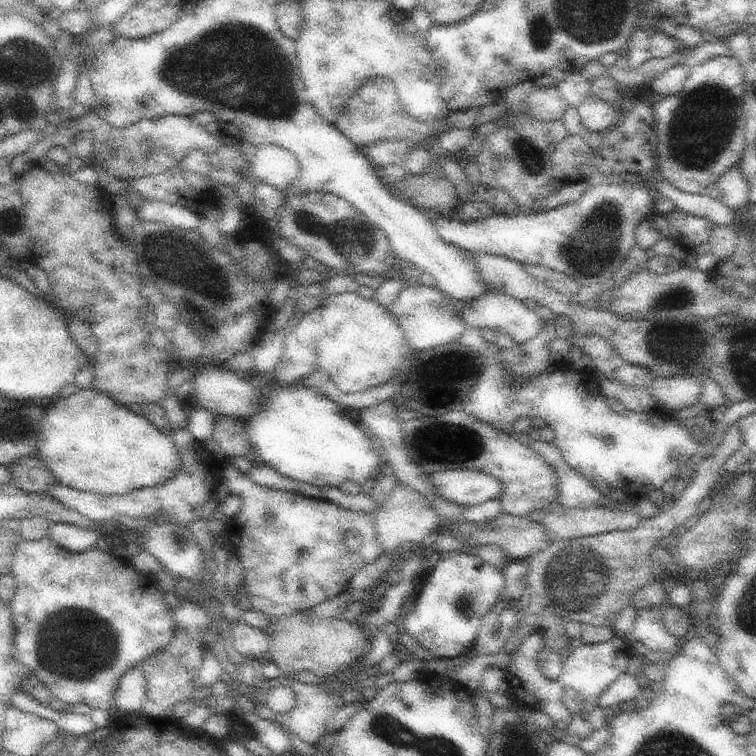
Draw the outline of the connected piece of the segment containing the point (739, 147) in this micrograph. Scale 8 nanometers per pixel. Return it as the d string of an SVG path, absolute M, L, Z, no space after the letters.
M717 56L701 66L693 66L689 70L689 78L683 90L675 96L653 100L653 114L655 114L655 150L657 150L657 172L655 176L667 180L681 192L693 196L705 196L717 184L717 180L735 168L745 150L745 112L743 112L743 82L745 70L743 64L735 56Z

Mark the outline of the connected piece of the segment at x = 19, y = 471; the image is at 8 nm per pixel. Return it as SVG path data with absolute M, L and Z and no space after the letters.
M39 456L17 460L13 466L9 466L9 472L15 486L21 488L25 494L41 494L47 486L55 482Z

